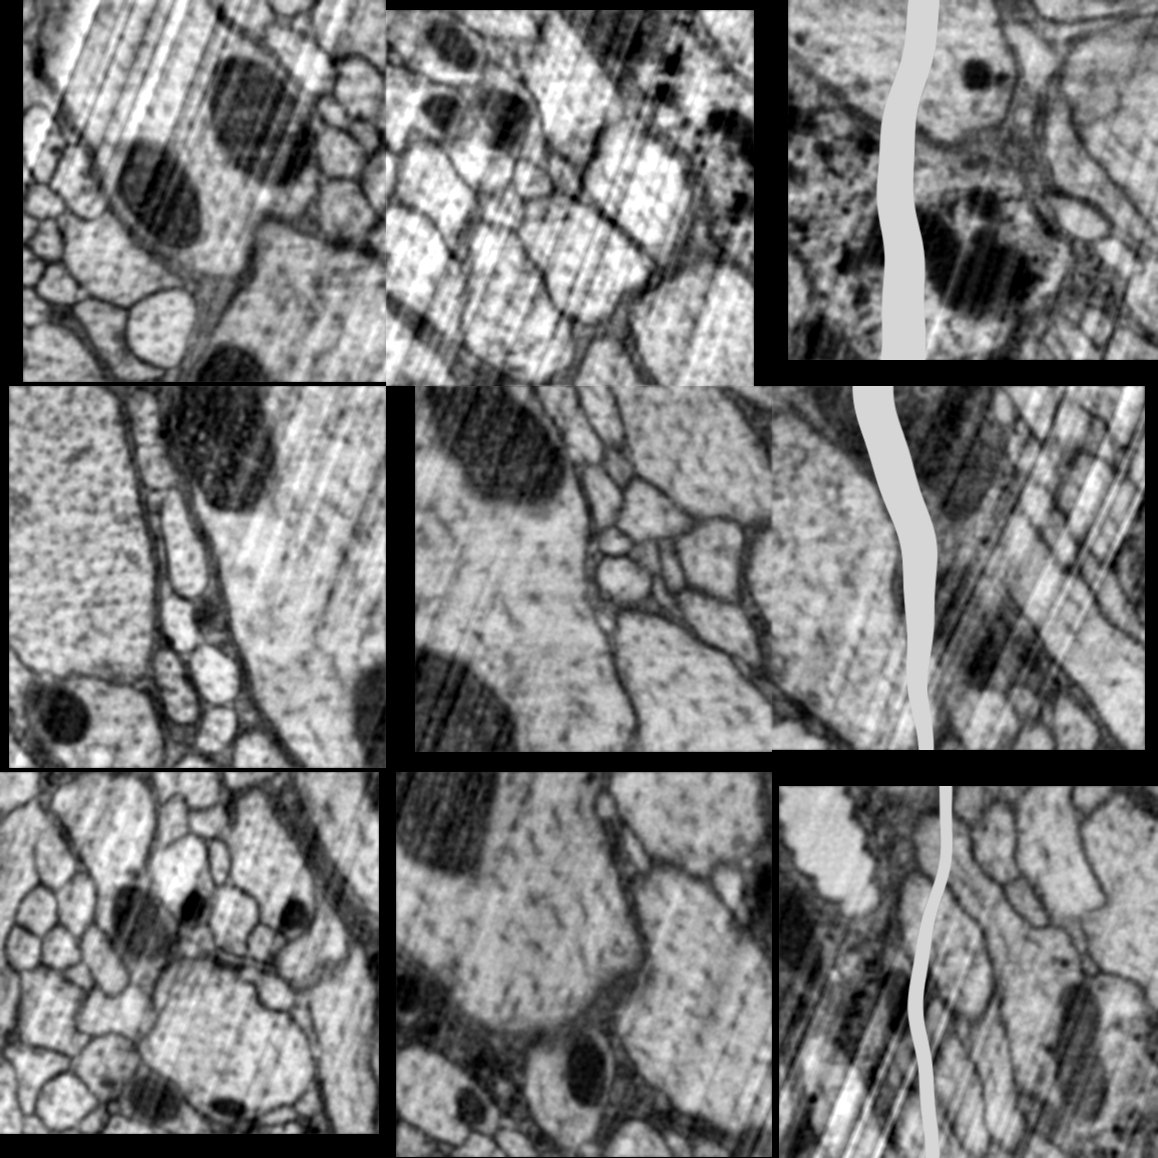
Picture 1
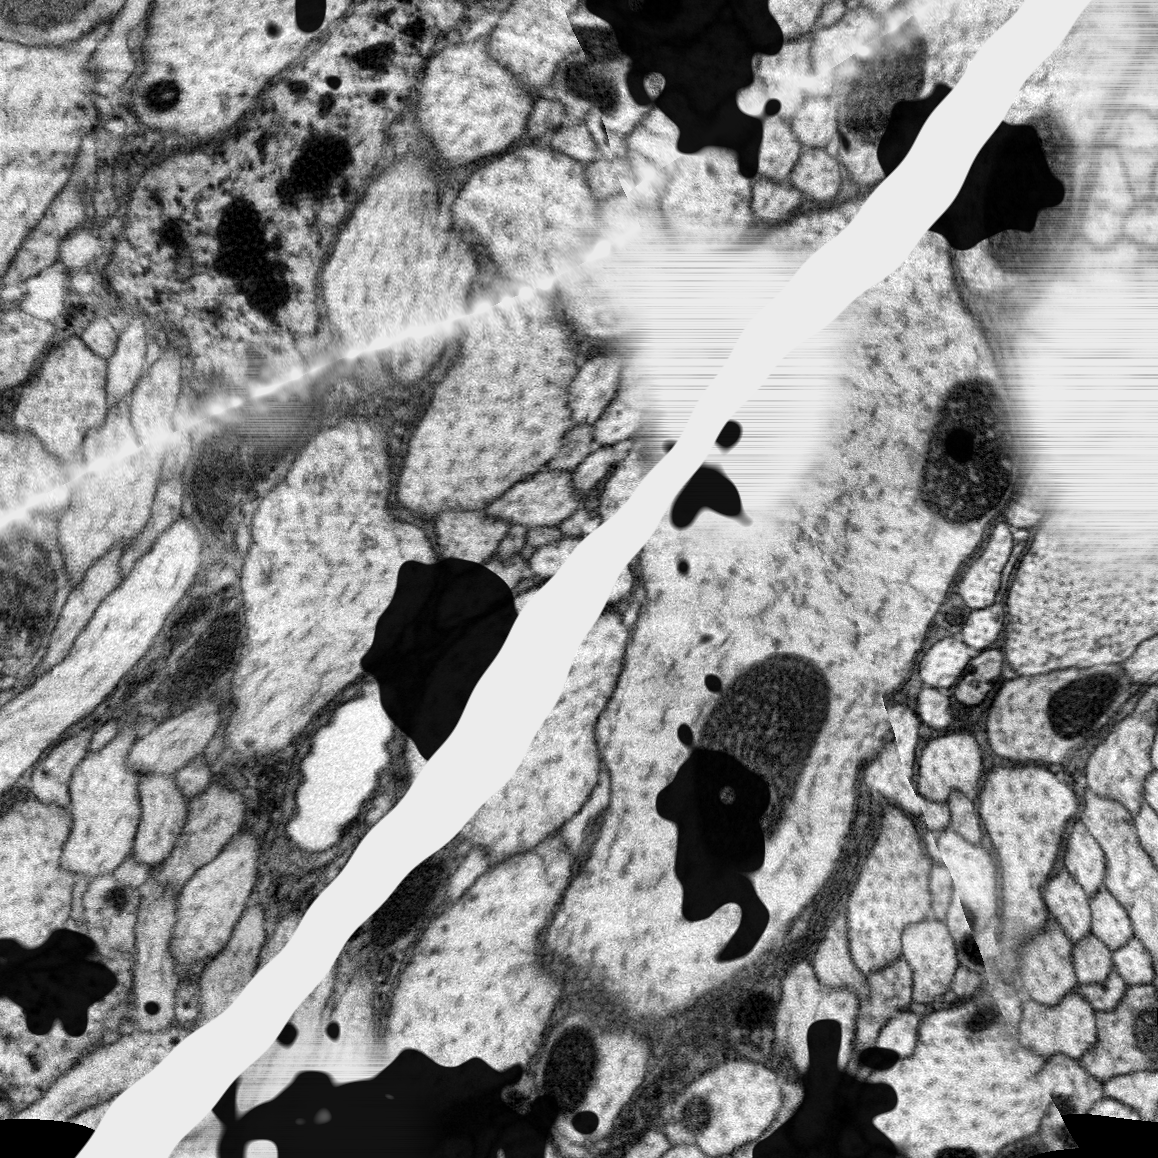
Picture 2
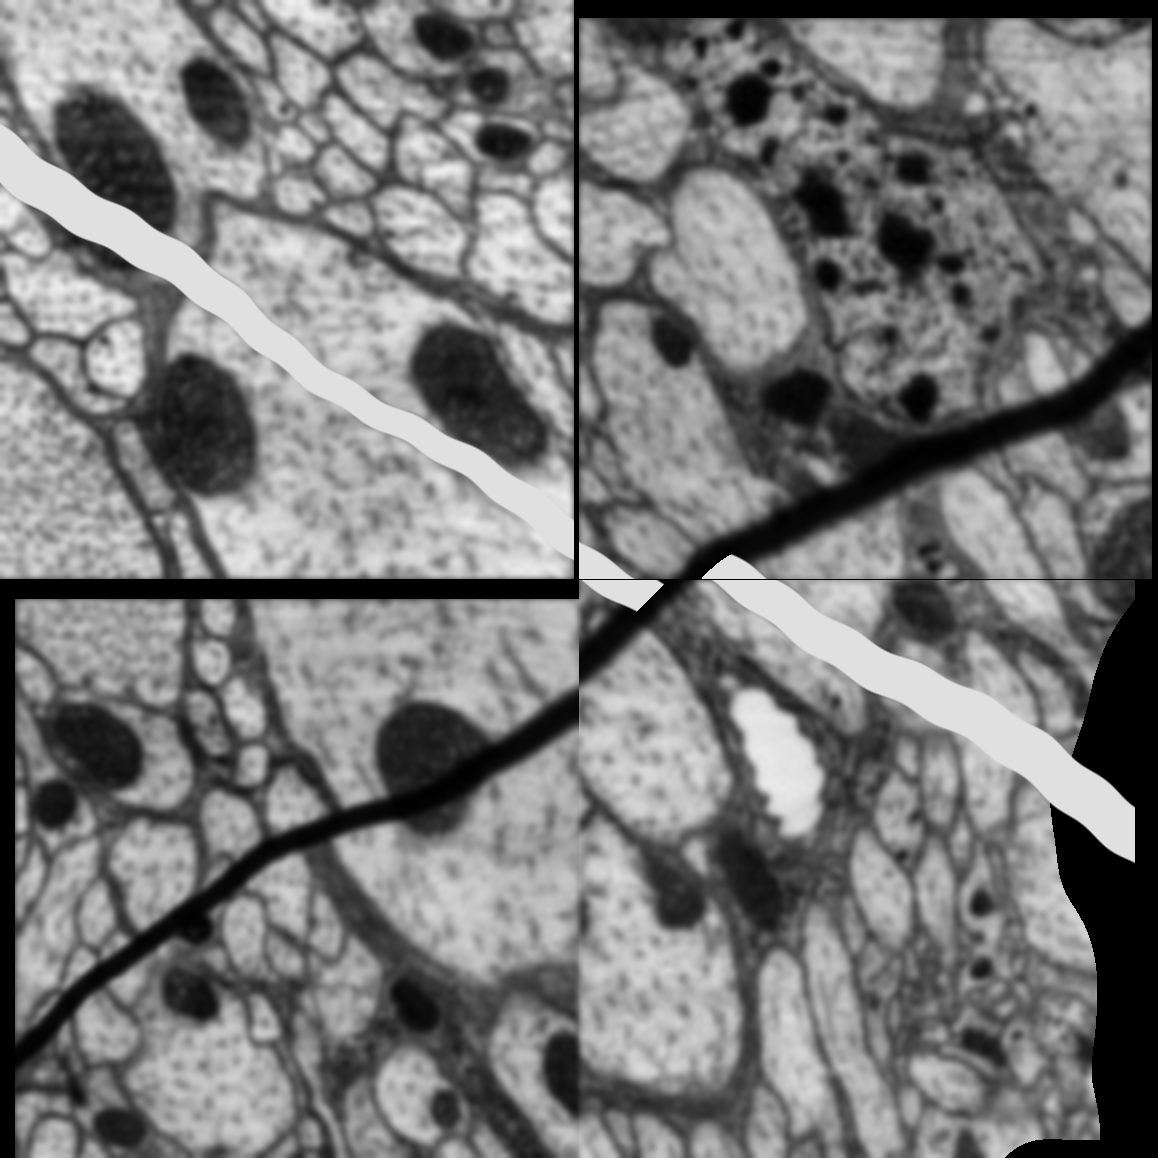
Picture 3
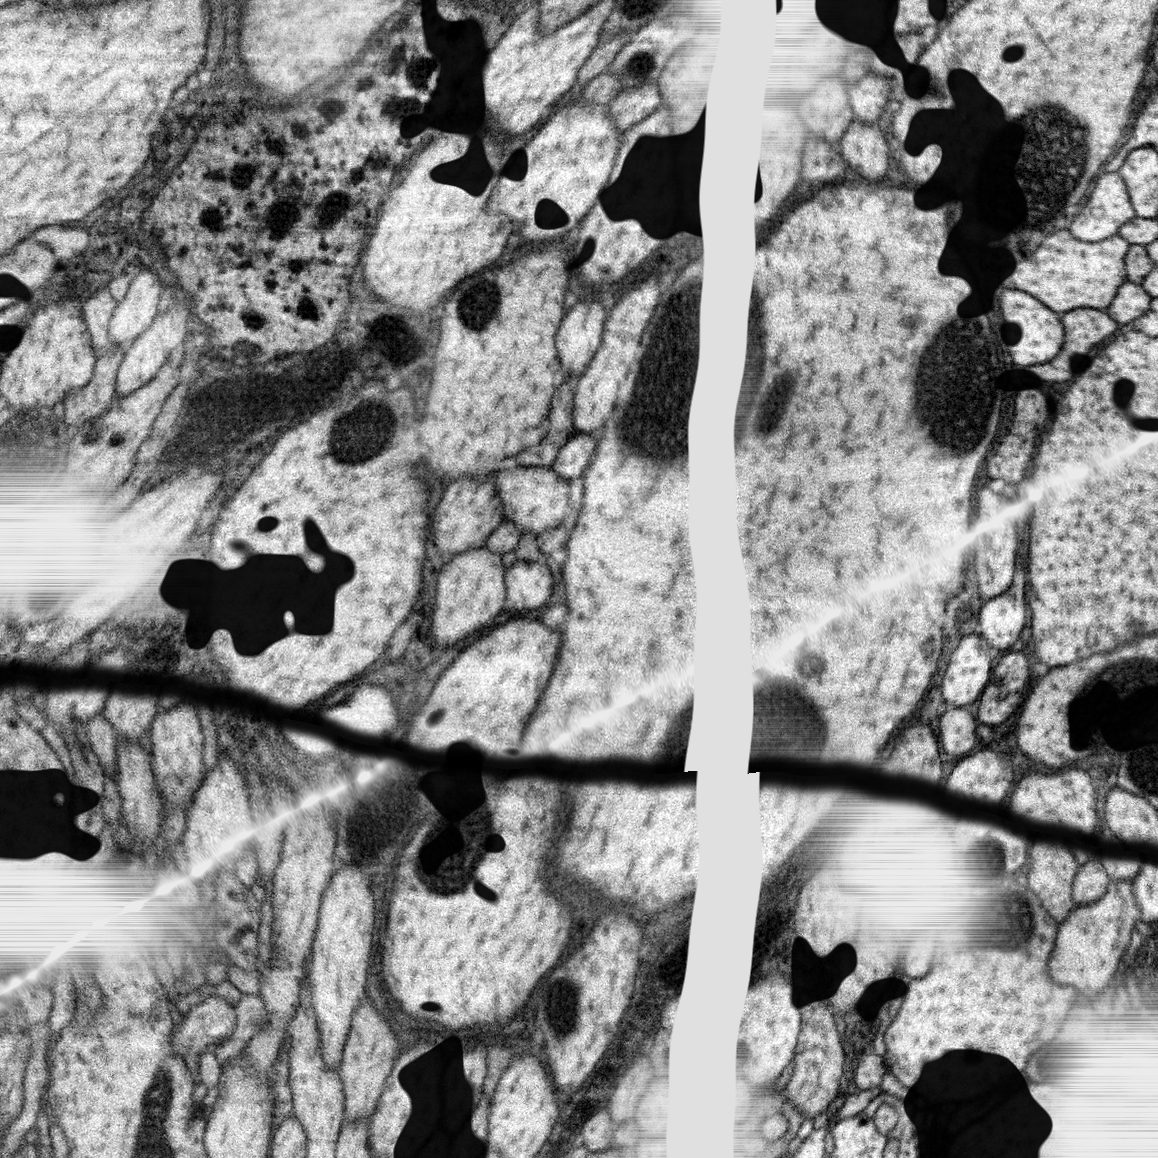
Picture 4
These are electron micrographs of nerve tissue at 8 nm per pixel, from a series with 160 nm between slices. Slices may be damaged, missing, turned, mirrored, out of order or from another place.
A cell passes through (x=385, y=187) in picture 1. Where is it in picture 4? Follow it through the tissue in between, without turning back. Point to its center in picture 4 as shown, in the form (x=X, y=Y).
(x=830, y=109)

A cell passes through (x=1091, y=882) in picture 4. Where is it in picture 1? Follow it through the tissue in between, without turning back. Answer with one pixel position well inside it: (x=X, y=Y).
(x=59, y=951)

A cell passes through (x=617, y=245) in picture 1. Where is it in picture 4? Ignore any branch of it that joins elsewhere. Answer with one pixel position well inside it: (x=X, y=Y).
(x=559, y=175)

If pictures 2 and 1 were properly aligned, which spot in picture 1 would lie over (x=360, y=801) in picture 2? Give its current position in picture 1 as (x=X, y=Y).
(x=789, y=832)

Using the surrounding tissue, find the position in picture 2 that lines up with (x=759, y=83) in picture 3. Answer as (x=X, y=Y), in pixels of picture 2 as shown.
(x=378, y=45)

